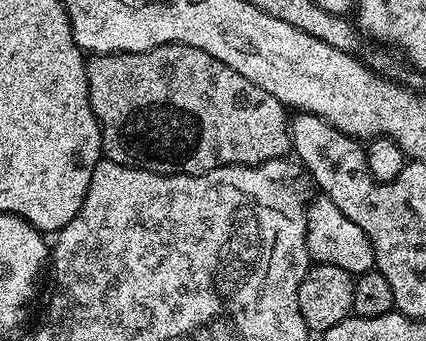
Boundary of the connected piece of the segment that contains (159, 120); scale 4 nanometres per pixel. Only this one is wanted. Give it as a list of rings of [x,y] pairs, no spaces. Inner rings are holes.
[[[162,45],[156,49],[150,49],[144,53],[101,53],[92,56],[87,61],[87,86],[89,87],[89,99],[99,120],[99,131],[103,135],[102,156],[113,163],[128,165],[134,169],[148,169],[154,173],[190,173],[198,175],[208,173],[222,165],[260,165],[262,161],[272,161],[278,157],[286,158],[292,152],[291,147],[291,126],[289,124],[289,110],[269,91],[261,91],[257,83],[249,83],[245,75],[237,75],[233,67],[225,67],[221,59],[213,59],[213,55],[205,55],[197,47],[188,45]],[[167,72],[171,77],[159,77]]]

